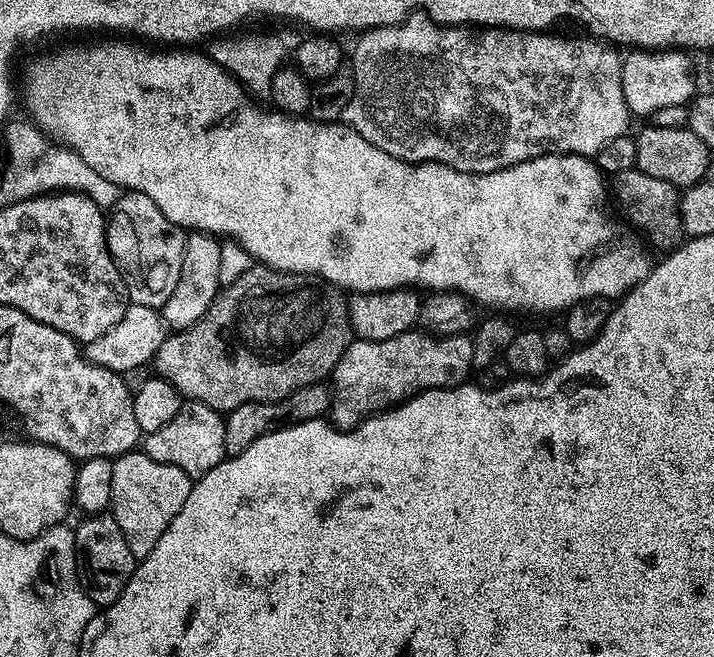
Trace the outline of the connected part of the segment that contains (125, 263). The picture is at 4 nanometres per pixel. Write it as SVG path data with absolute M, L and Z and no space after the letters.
M125 191L110 210L106 231L110 254L128 285L129 301L138 306L163 309L166 298L170 298L182 274L185 229L170 222L170 218L166 218L144 192Z

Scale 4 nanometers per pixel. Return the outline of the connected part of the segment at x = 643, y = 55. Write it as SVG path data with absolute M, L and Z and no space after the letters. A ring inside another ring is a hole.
M632 50L622 60L622 94L633 117L649 117L658 109L687 105L698 87L692 77L692 60L684 50Z

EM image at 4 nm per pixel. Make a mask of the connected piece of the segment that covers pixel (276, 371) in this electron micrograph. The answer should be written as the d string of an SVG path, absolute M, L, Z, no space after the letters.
M253 266L250 270L246 270L246 274L242 274L242 278L238 278L238 282L221 287L220 293L206 310L206 314L202 314L202 318L198 318L198 322L194 322L194 326L181 328L165 335L162 346L158 346L154 357L154 365L156 364L154 372L166 382L170 382L170 386L177 388L185 401L197 400L213 408L215 412L227 414L246 402L281 400L290 393L297 392L300 388L331 377L338 358L342 358L342 354L348 349L348 345L352 343L353 339L348 317L348 301L345 293L335 284L331 284L329 280L323 280L320 276L311 276L305 272L280 272L277 268Z

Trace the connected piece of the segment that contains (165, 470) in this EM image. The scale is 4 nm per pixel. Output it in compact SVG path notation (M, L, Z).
M133 450L124 453L123 456L115 457L112 465L114 466L114 482L110 482L112 495L110 511L122 529L122 534L126 537L126 542L130 546L130 554L134 554L137 561L142 561L150 554L150 550L154 550L154 546L158 546L158 538L166 534L170 522L178 518L178 510L182 510L186 498L190 498L194 480L182 470L178 470L178 466L166 466L166 462L154 462L154 458L147 456L143 450Z

